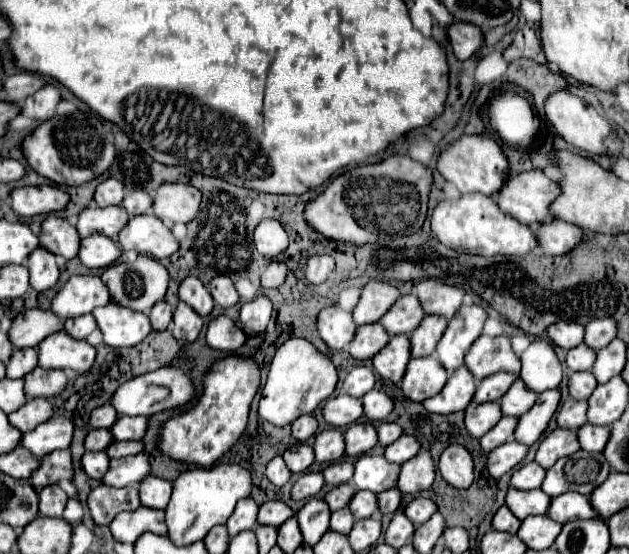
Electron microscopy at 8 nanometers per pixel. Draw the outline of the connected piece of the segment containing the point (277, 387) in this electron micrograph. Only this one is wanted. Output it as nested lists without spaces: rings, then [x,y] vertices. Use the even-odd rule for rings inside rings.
[[[291,338],[279,346],[271,360],[267,382],[261,390],[259,416],[273,426],[291,424],[303,414],[311,414],[321,402],[325,402],[337,386],[337,370],[333,362],[323,356],[311,342],[303,338]]]

